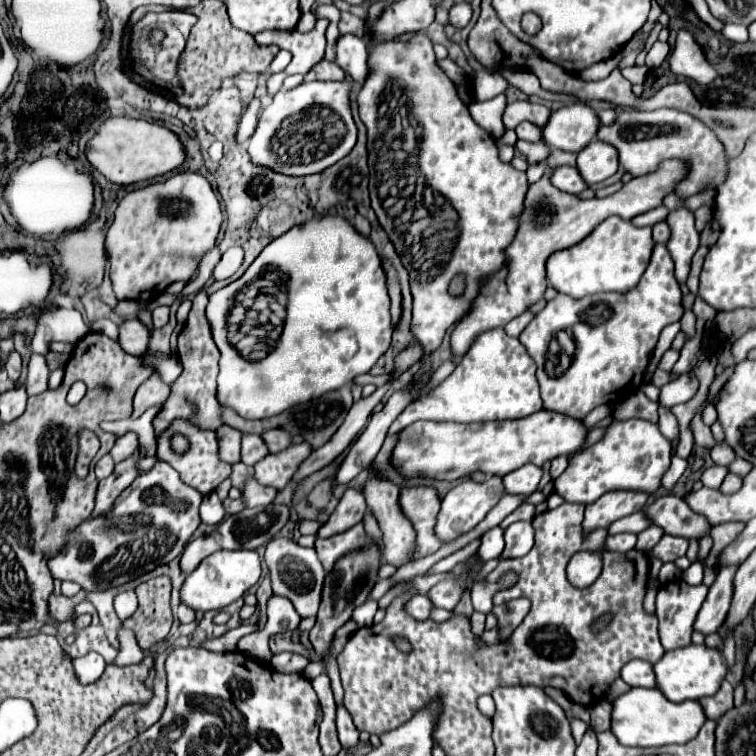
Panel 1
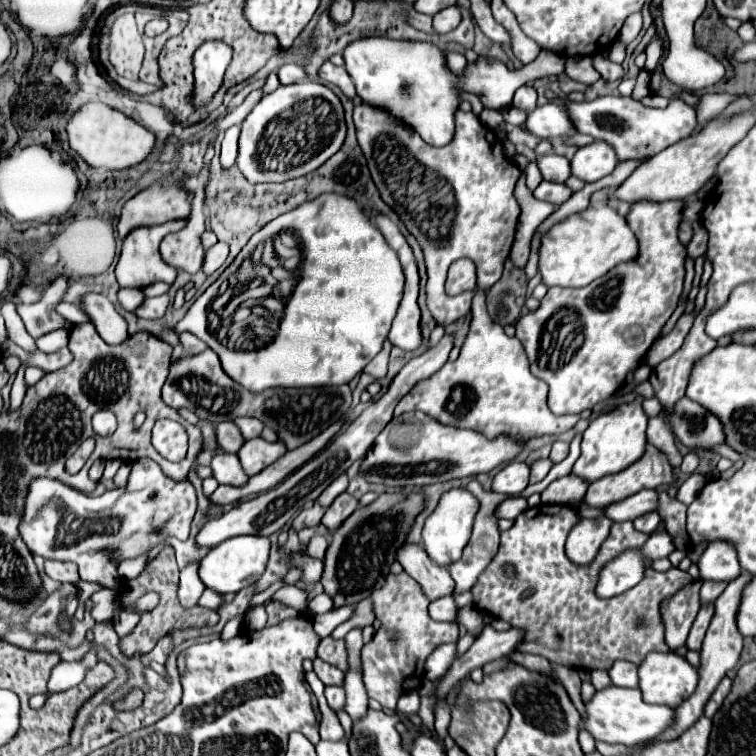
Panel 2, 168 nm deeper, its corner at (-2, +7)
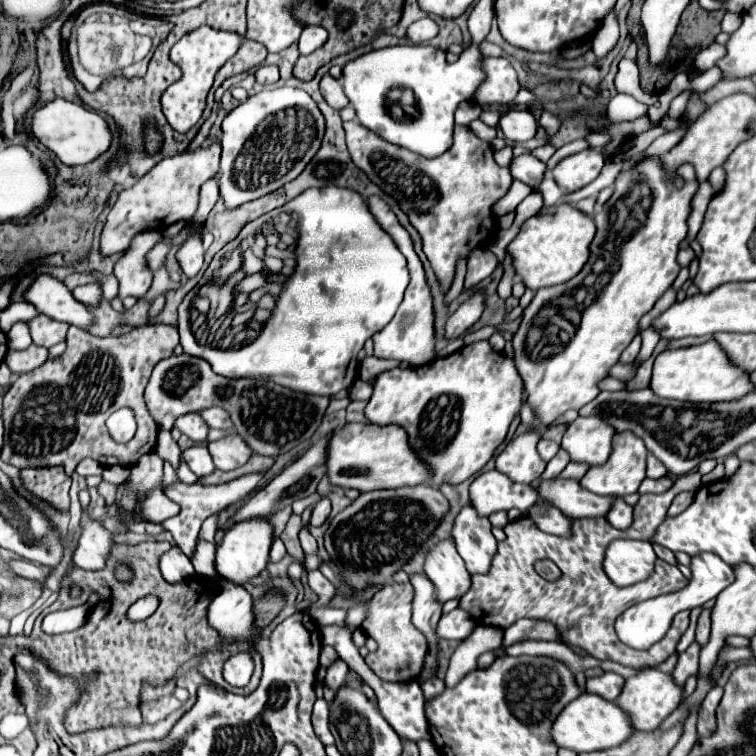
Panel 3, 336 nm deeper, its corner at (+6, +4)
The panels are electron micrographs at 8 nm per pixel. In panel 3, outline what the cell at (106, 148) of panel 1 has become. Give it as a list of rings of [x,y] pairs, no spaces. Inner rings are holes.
[[[62,98],[48,102],[34,114],[32,132],[66,166],[88,164],[88,162],[100,158],[104,152],[108,152],[110,144],[112,144],[112,130],[108,126],[108,122],[98,112],[88,110],[74,102],[62,100]]]

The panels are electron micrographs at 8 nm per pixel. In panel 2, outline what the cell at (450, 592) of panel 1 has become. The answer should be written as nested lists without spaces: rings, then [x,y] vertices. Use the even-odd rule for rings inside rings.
[[[472,479],[466,487],[480,503],[478,507],[478,513],[476,513],[476,519],[474,519],[474,529],[472,529],[472,537],[468,541],[468,545],[464,547],[464,555],[460,561],[456,561],[454,565],[450,565],[450,575],[454,577],[456,581],[456,593],[462,593],[462,591],[470,591],[472,585],[478,581],[480,573],[488,567],[488,563],[494,559],[496,551],[498,551],[498,545],[500,545],[500,531],[498,531],[498,517],[496,517],[496,507],[500,505],[500,501],[504,497],[496,495],[496,493],[488,493],[482,489],[482,485]]]

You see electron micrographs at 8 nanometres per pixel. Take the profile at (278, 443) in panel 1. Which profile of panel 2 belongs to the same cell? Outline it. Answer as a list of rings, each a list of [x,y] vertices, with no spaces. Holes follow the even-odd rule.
[[[238,417],[238,419],[234,419],[234,423],[236,423],[236,427],[240,429],[240,433],[242,433],[242,437],[258,437],[260,435],[260,431],[262,431],[262,427],[264,425],[260,425],[260,421],[256,421],[254,417]]]

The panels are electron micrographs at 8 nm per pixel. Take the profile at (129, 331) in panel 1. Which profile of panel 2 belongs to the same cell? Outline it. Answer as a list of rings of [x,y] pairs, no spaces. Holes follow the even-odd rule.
[[[98,293],[82,295],[82,311],[90,317],[96,333],[110,345],[120,345],[128,339],[128,329],[124,317],[114,309],[114,305]]]

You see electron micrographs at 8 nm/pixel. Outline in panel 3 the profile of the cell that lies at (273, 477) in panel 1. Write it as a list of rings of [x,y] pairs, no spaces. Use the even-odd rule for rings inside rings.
[[[236,434],[226,436],[218,442],[208,442],[208,450],[214,458],[214,466],[224,472],[244,466],[250,460],[250,456],[254,454],[248,448],[248,444],[244,444],[242,436],[236,436]]]

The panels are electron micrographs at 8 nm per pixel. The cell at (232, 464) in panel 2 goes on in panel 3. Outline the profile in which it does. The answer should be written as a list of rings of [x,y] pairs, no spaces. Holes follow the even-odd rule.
[[[198,444],[198,446],[192,446],[188,450],[184,450],[184,460],[188,464],[188,468],[198,476],[198,478],[204,478],[204,476],[210,476],[216,468],[212,464],[212,456],[206,448],[206,444]]]

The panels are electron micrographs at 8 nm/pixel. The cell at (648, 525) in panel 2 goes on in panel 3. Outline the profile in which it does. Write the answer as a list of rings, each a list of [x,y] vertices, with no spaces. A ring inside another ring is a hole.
[[[618,498],[618,500],[614,502],[614,506],[612,506],[612,510],[608,512],[606,520],[608,520],[614,528],[618,528],[618,530],[626,530],[628,526],[632,526],[634,508],[628,506],[622,498]]]

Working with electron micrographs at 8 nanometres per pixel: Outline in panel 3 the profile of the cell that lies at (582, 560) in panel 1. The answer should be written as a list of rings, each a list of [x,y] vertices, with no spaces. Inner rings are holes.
[[[532,506],[528,516],[534,518],[536,526],[554,536],[572,536],[572,520],[564,516],[558,508],[540,508]]]

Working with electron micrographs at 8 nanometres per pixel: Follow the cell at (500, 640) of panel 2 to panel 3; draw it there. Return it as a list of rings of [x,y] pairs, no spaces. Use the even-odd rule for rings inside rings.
[[[518,620],[510,628],[504,630],[502,648],[508,648],[516,642],[524,640],[558,640],[558,632],[550,622],[542,620]]]

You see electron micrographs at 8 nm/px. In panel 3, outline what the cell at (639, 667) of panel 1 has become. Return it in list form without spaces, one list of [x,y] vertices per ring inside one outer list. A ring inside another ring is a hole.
[[[604,672],[602,676],[586,680],[586,692],[598,694],[606,700],[616,700],[622,692],[622,686],[624,686],[624,678],[616,672]]]

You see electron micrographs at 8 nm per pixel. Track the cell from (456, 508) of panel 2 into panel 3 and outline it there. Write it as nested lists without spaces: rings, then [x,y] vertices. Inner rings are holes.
[[[446,538],[426,552],[424,574],[436,586],[440,602],[460,598],[470,588],[470,574],[464,568],[464,560],[454,548],[454,540]]]

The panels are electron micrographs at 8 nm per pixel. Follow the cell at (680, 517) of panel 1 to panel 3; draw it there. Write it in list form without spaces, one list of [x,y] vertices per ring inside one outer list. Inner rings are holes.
[[[558,478],[542,482],[538,494],[550,500],[570,518],[606,516],[616,500],[614,496],[596,496],[580,488],[576,480],[558,480]]]

